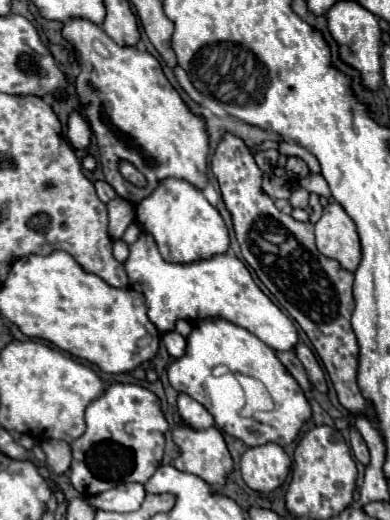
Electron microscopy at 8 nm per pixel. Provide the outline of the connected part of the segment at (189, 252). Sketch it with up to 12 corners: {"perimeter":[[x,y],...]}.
{"perimeter":[[162,179],[134,203],[166,261],[228,251],[228,229],[198,187]]}

